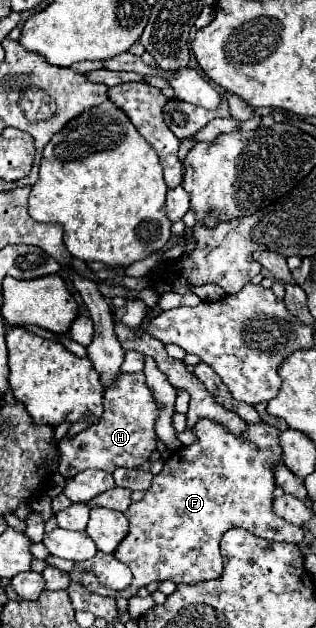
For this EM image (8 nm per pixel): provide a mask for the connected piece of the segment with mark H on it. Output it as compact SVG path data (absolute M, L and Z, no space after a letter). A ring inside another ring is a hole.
M119 374L105 390L103 400L103 416L97 424L79 432L77 436L65 436L57 448L61 450L59 458L59 474L65 478L73 478L75 474L87 468L99 468L105 472L113 472L115 468L139 468L143 466L151 452L157 448L155 420L161 412L161 404L153 398L151 388L145 384L145 374Z

